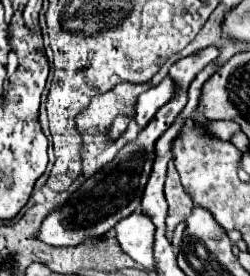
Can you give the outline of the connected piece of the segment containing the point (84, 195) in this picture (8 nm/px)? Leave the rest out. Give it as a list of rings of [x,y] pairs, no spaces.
[[[209,46],[193,56],[177,60],[171,66],[169,76],[175,80],[175,84],[179,84],[179,88],[181,88],[179,96],[175,96],[175,100],[171,100],[171,104],[159,108],[159,112],[139,132],[139,136],[133,142],[125,144],[117,152],[117,156],[107,166],[103,166],[95,176],[87,178],[83,182],[83,186],[71,194],[71,198],[67,200],[65,206],[61,206],[49,214],[47,220],[41,224],[37,238],[41,238],[43,242],[47,242],[51,246],[75,246],[91,236],[101,236],[101,234],[109,232],[121,218],[129,216],[131,212],[135,212],[141,206],[141,196],[143,196],[143,190],[145,190],[153,160],[155,160],[155,150],[153,150],[155,140],[175,122],[175,116],[179,116],[179,112],[185,108],[187,90],[189,90],[191,80],[217,56],[219,56],[219,50],[215,46]]]

